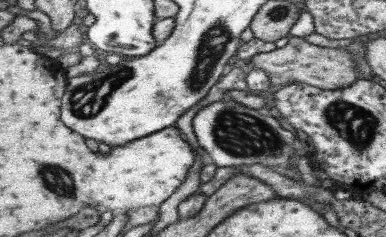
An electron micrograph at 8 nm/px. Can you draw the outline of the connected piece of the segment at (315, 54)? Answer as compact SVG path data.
M292 36L288 43L269 52L261 52L251 59L256 69L263 69L269 75L273 89L292 83L306 83L320 89L342 89L351 86L360 78L356 61L348 51L340 48L320 47L308 43L303 37Z

